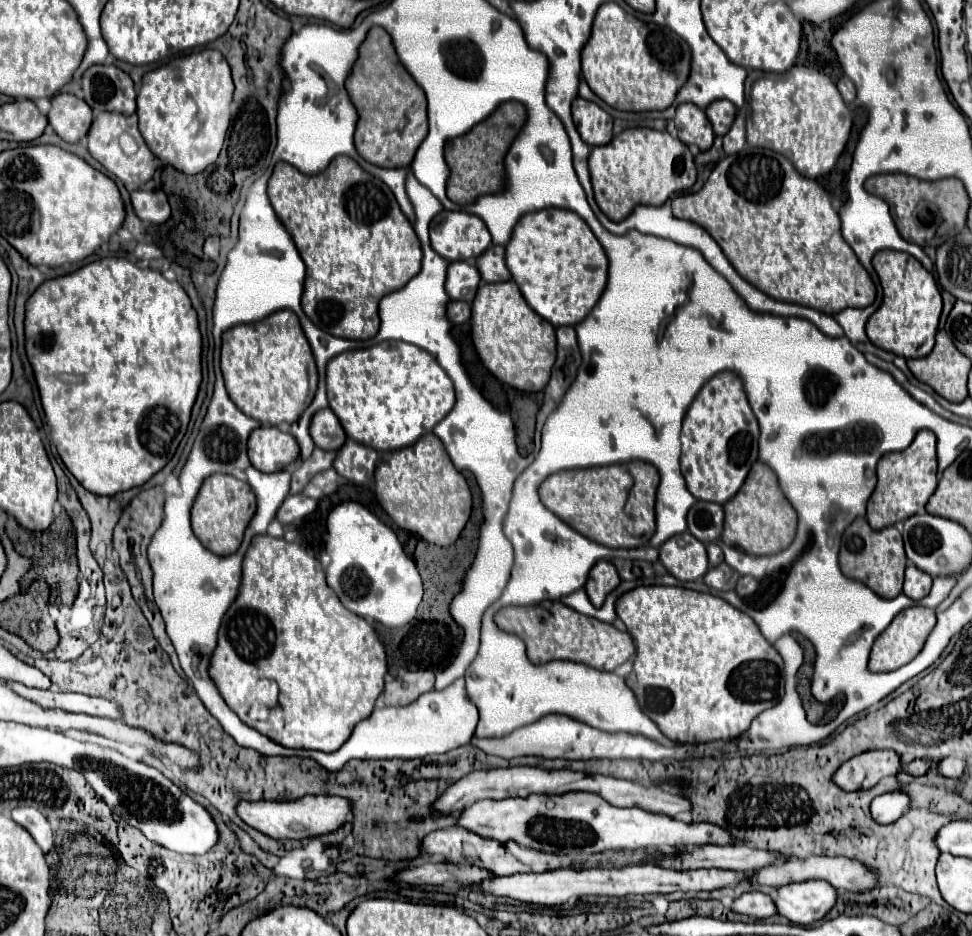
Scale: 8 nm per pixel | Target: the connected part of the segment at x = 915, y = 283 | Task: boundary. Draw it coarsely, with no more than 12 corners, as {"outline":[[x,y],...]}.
{"outline":[[908,253],[872,265],[884,301],[866,323],[876,347],[928,355],[942,313],[936,279]]}

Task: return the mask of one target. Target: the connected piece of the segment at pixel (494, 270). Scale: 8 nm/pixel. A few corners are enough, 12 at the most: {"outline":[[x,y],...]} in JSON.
{"outline":[[488,247],[478,259],[482,281],[510,281],[504,247]]}

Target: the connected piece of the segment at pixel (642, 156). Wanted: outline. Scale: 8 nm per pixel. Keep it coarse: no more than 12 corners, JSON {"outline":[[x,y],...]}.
{"outline":[[626,129],[590,153],[598,207],[626,219],[690,189],[696,163],[666,131]]}

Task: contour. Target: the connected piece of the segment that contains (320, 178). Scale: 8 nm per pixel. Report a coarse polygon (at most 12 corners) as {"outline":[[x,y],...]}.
{"outline":[[340,155],[276,163],[306,263],[302,307],[344,339],[422,269],[386,183]]}

